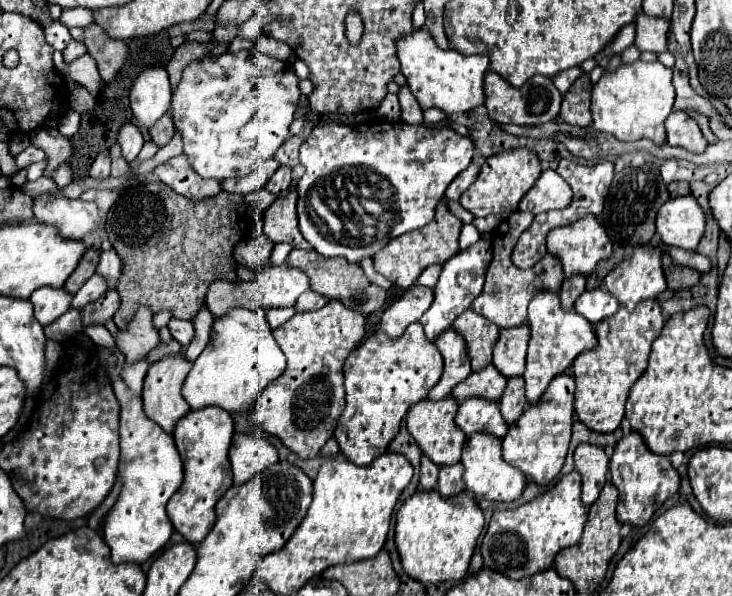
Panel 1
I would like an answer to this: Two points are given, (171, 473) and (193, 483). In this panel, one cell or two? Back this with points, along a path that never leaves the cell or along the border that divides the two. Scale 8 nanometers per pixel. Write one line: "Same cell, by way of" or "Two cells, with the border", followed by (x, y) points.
Two cells, with the border (174, 530), (166, 506), (171, 497), (179, 490), (184, 479), (184, 467), (181, 458)

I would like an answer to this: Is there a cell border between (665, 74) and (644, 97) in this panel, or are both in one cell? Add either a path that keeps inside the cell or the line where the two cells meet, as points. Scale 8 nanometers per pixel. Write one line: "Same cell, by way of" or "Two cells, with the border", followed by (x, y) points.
Same cell, by way of (647, 97)

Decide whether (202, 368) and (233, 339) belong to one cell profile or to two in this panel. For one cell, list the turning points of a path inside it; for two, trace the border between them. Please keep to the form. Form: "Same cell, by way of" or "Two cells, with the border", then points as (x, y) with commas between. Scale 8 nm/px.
Same cell, by way of (220, 357)

